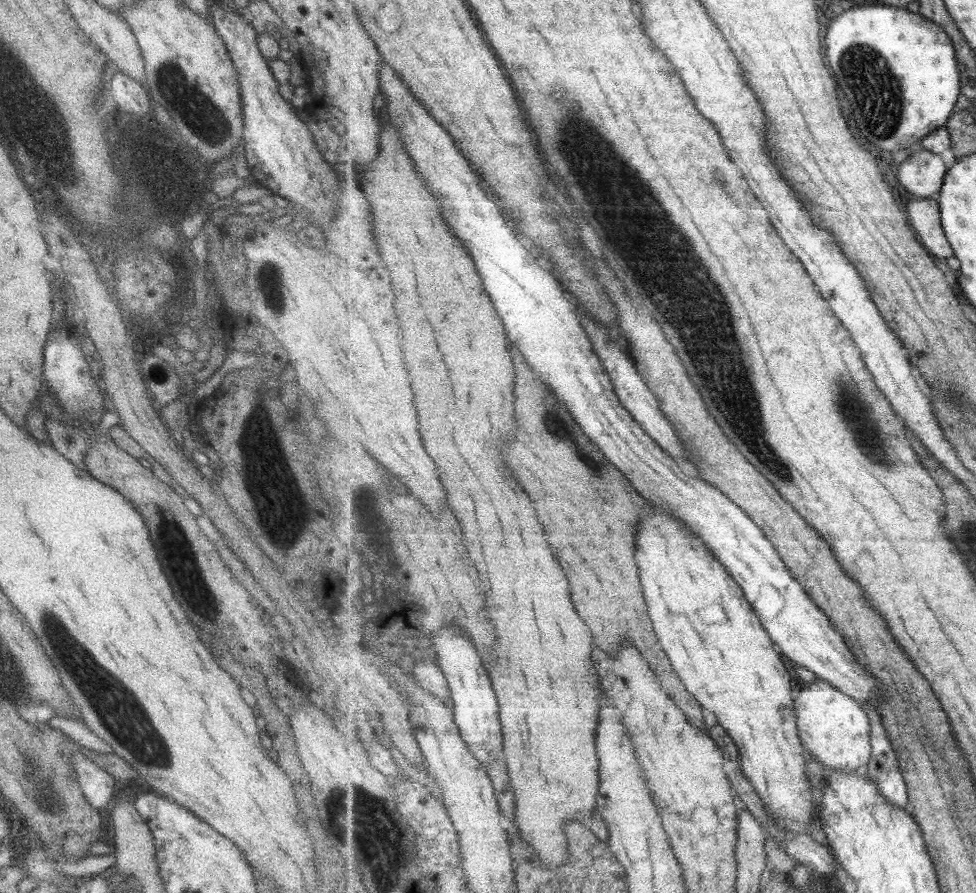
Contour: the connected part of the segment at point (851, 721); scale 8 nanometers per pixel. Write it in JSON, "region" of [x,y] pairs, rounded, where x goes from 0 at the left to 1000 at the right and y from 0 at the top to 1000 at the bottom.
{"region":[[[836,760],[827,772],[817,776],[815,782],[818,817],[824,837],[832,847],[852,862],[877,865],[886,861],[893,851],[893,813],[889,797],[873,779],[858,773],[851,765]]]}

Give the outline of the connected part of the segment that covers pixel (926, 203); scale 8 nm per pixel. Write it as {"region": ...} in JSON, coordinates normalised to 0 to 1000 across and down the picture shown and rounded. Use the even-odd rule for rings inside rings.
{"region":[[[940,222],[929,233],[931,234],[932,251],[940,258],[944,271],[951,275],[952,282],[966,291],[976,288],[975,273],[969,265],[965,252],[961,222]]]}

